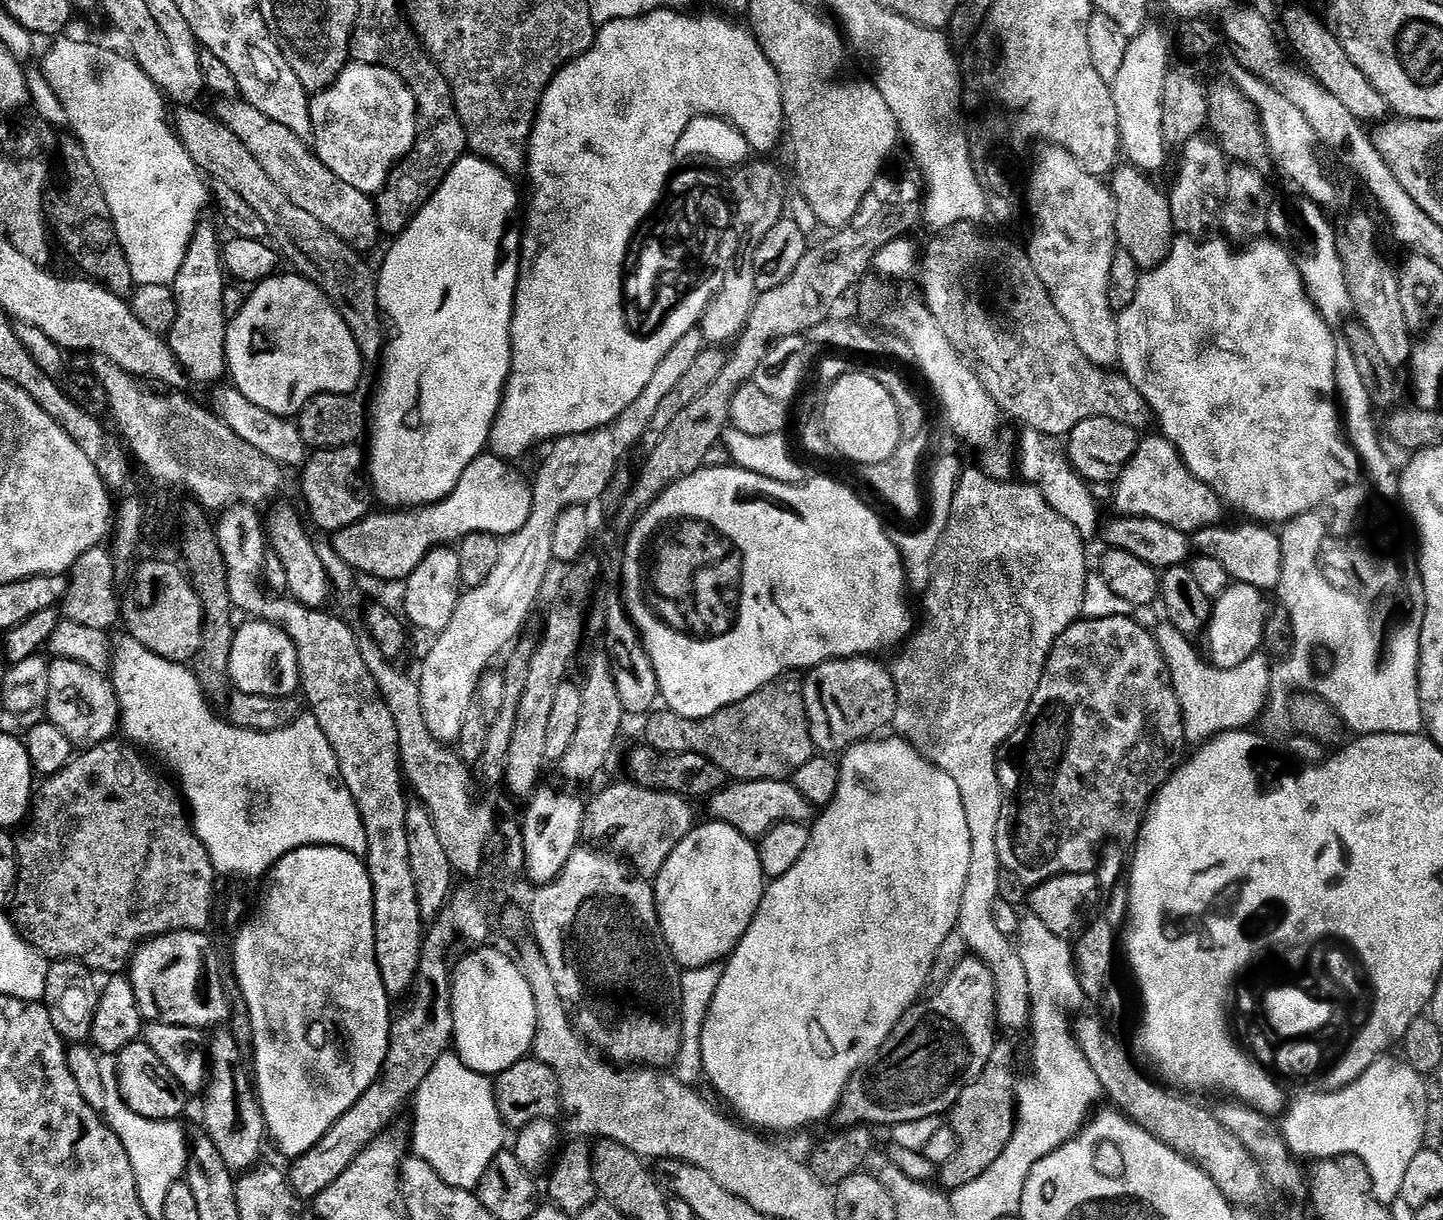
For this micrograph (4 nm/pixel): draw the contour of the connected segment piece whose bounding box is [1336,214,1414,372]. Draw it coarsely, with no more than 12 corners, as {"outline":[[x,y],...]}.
{"outline":[[1352,215],[1336,242],[1358,321],[1390,369],[1414,338],[1373,222]]}

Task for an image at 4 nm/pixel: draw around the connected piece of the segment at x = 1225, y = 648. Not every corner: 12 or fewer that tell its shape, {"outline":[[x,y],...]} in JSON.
{"outline":[[1229,583],[1206,624],[1211,663],[1236,667],[1264,644],[1265,593]]}

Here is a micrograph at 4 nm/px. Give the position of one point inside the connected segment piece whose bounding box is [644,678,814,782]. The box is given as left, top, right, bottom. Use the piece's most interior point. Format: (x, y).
(764, 736)

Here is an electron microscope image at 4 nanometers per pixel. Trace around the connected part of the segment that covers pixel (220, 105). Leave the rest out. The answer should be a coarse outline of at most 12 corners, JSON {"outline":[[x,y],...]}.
{"outline":[[242,98],[216,119],[294,206],[361,254],[381,239],[373,197]]}

